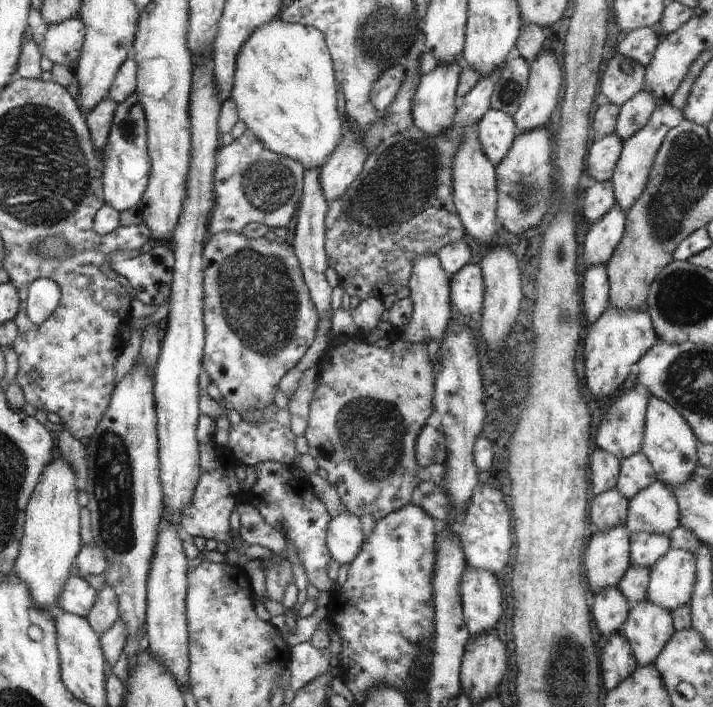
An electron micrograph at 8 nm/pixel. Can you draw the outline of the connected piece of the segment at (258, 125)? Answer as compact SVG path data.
M274 18L260 26L240 50L232 84L232 102L238 109L238 119L256 136L268 151L296 160L306 170L321 169L340 146L347 120L341 120L337 110L337 83L333 63L324 34L312 26L282 22Z

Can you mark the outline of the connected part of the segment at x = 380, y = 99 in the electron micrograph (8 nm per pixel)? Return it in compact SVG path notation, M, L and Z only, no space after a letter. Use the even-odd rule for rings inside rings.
M399 62L394 64L392 68L386 68L378 80L376 80L376 86L372 88L372 96L370 102L378 108L378 110L386 110L388 106L392 106L392 100L396 96L396 92L400 90L402 82L406 78L405 64Z

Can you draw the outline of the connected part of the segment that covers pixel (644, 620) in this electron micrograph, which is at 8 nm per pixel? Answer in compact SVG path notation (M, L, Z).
M646 598L629 610L621 633L628 641L638 666L645 667L654 665L675 631L670 611Z

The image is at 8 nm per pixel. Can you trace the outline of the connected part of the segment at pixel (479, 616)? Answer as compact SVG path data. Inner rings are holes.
M467 566L462 574L462 580L460 580L459 593L463 619L471 636L488 631L495 632L494 626L496 626L498 618L502 616L502 592L496 576L488 570L474 570Z

